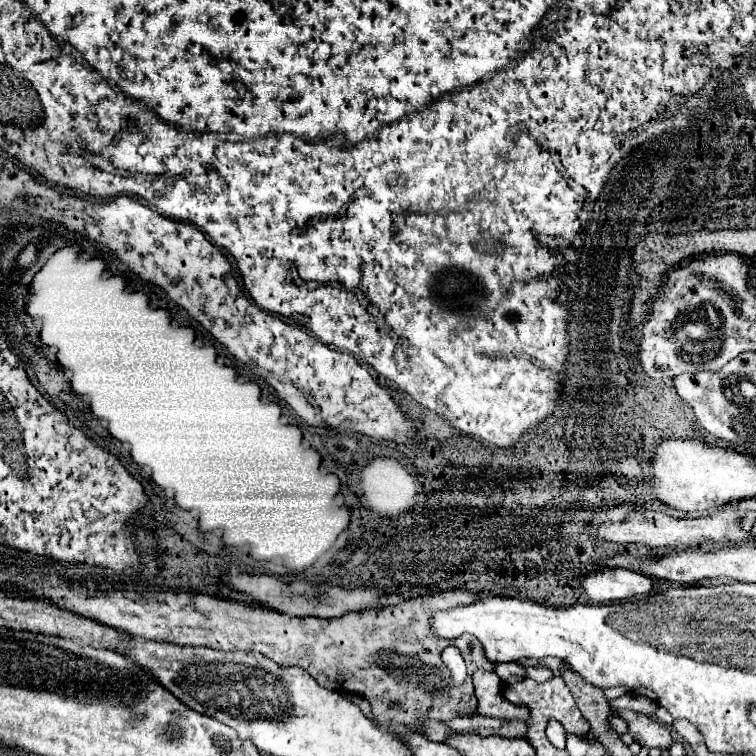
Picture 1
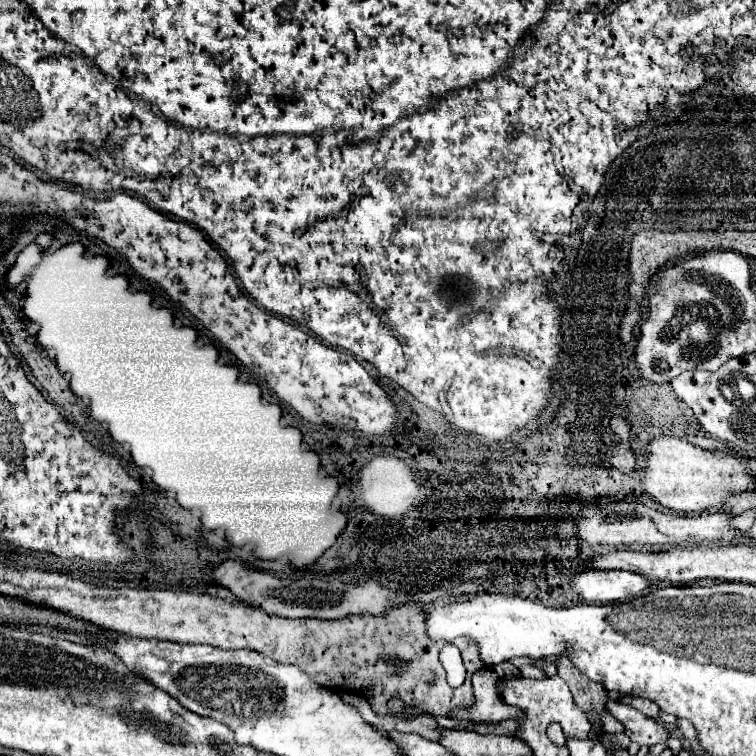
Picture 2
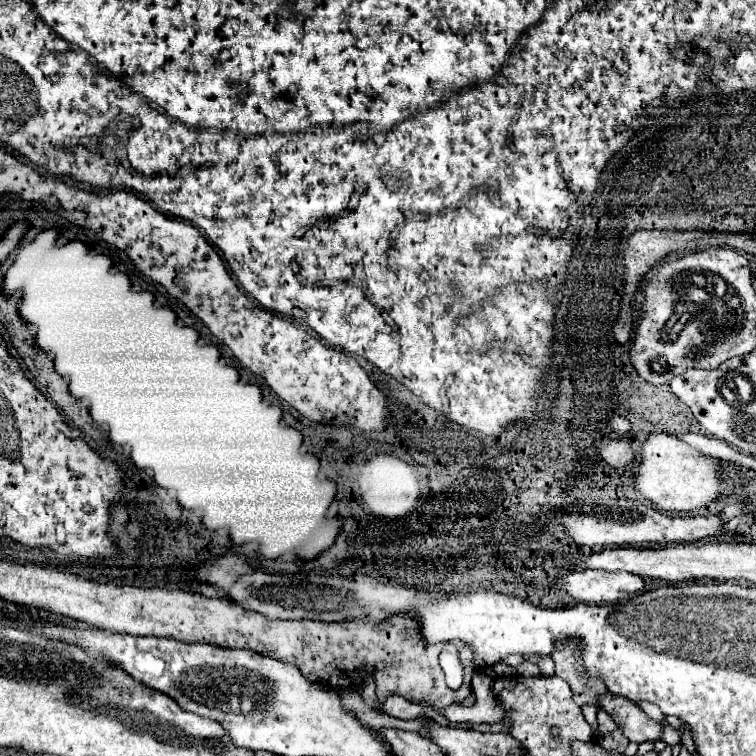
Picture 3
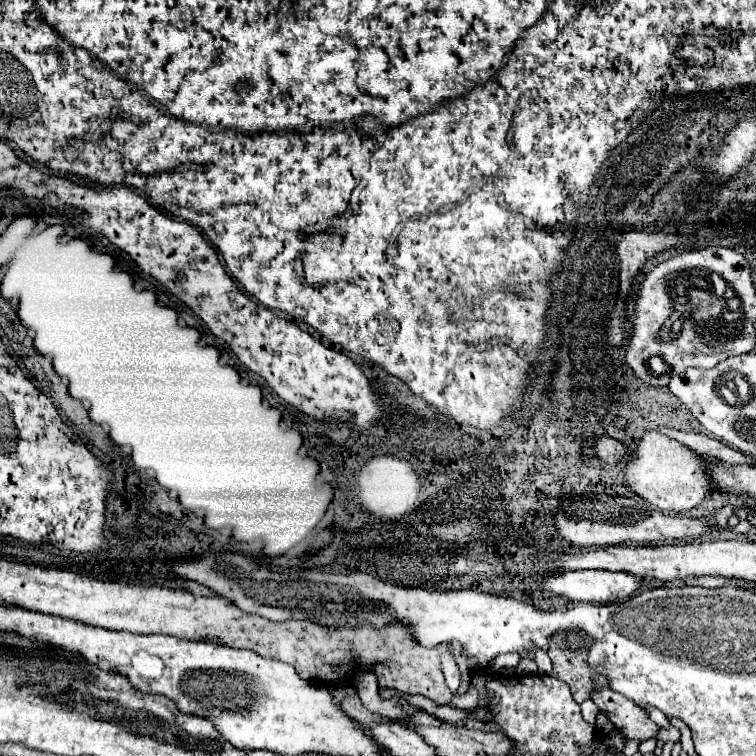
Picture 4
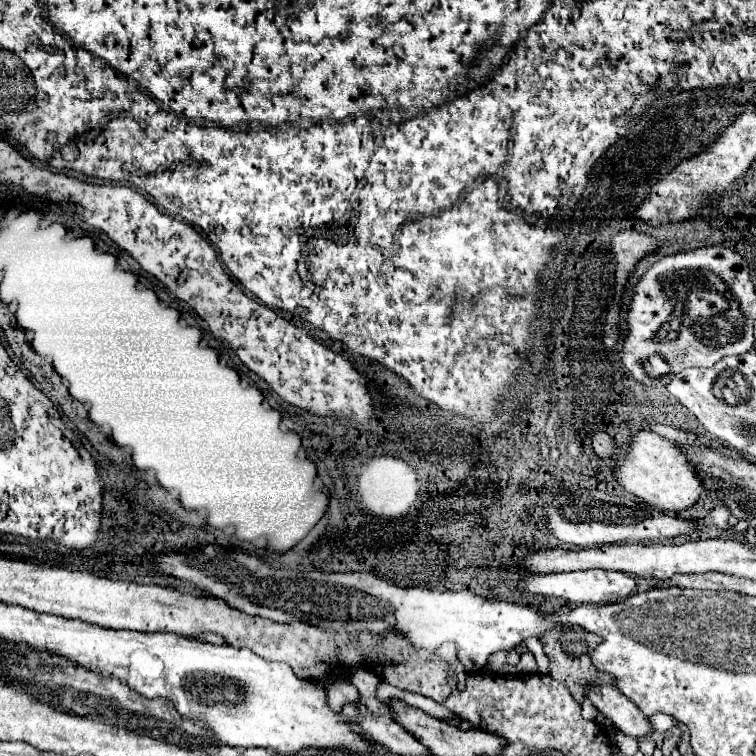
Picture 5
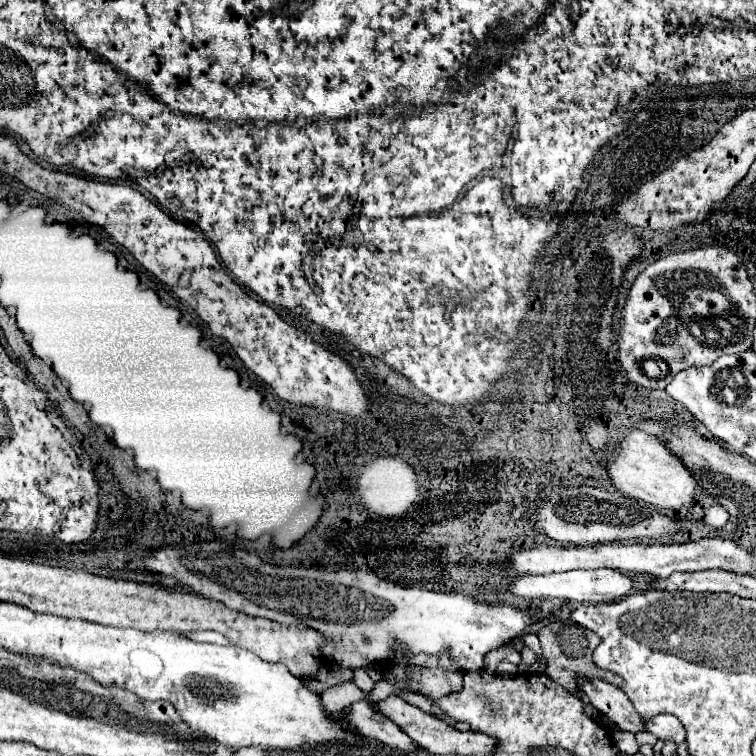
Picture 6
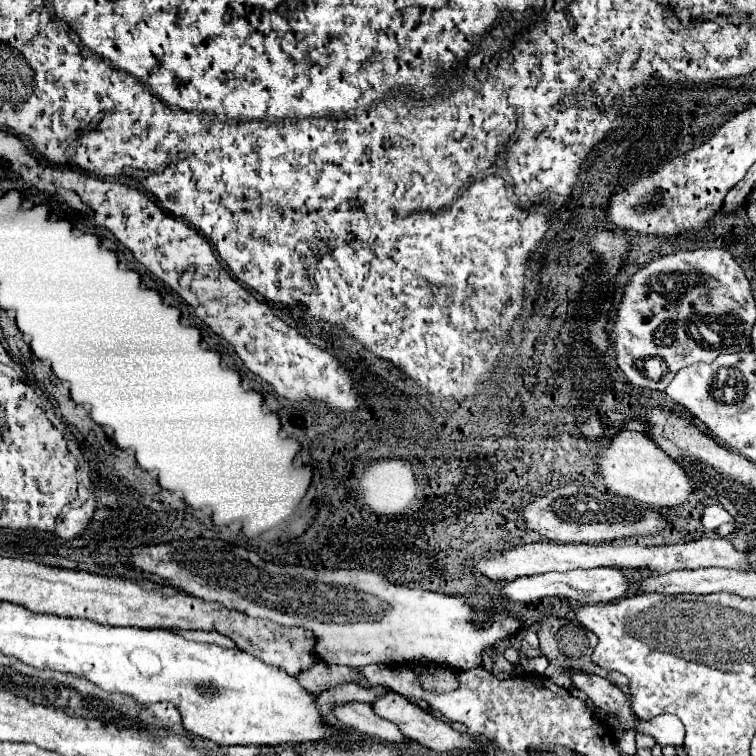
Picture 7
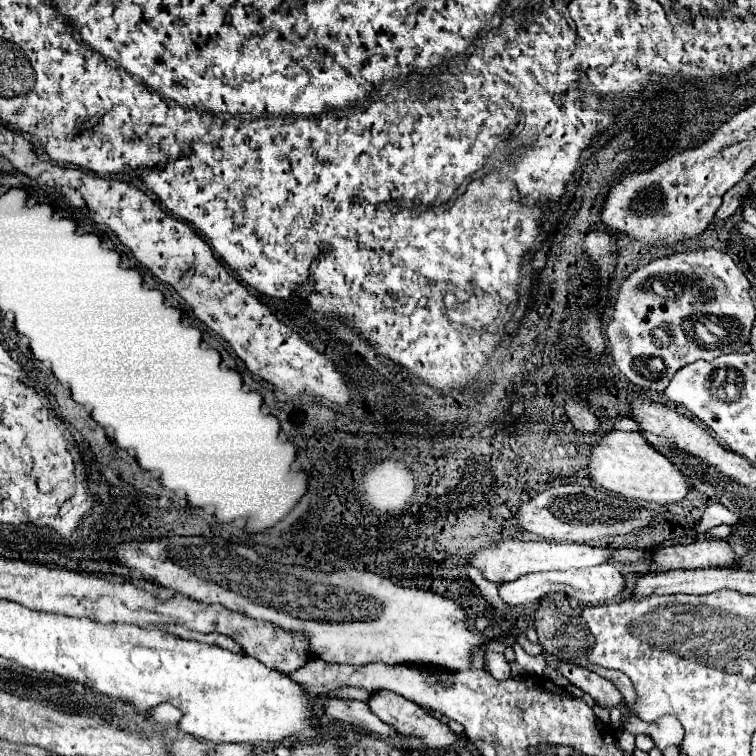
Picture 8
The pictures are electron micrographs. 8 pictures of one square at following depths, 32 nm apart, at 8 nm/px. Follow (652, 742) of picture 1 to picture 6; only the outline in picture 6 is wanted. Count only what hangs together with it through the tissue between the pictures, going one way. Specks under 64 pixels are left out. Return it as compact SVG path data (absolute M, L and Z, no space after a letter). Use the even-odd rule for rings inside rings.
M578 680L584 694L590 698L592 706L600 710L608 720L612 720L620 730L640 734L646 732L644 718L636 712L634 704L628 700L628 696L618 688L604 680Z

